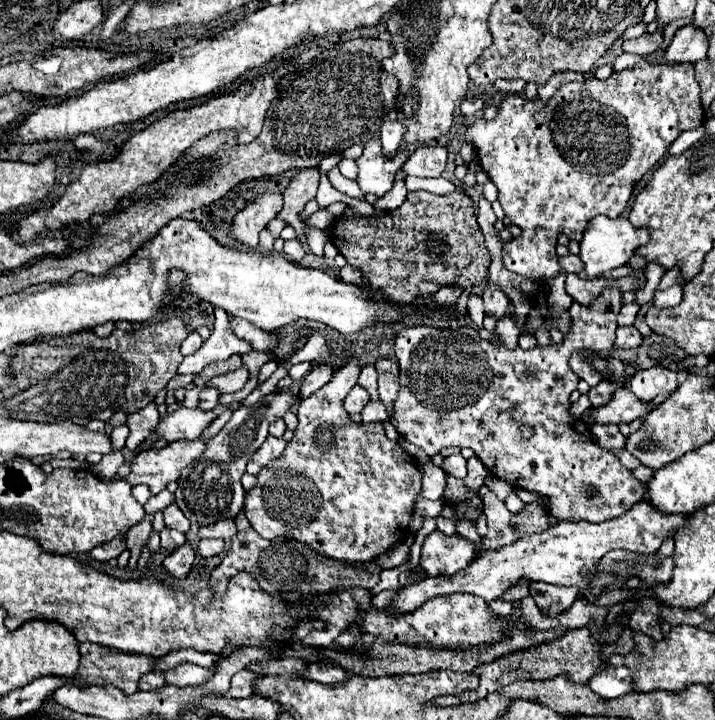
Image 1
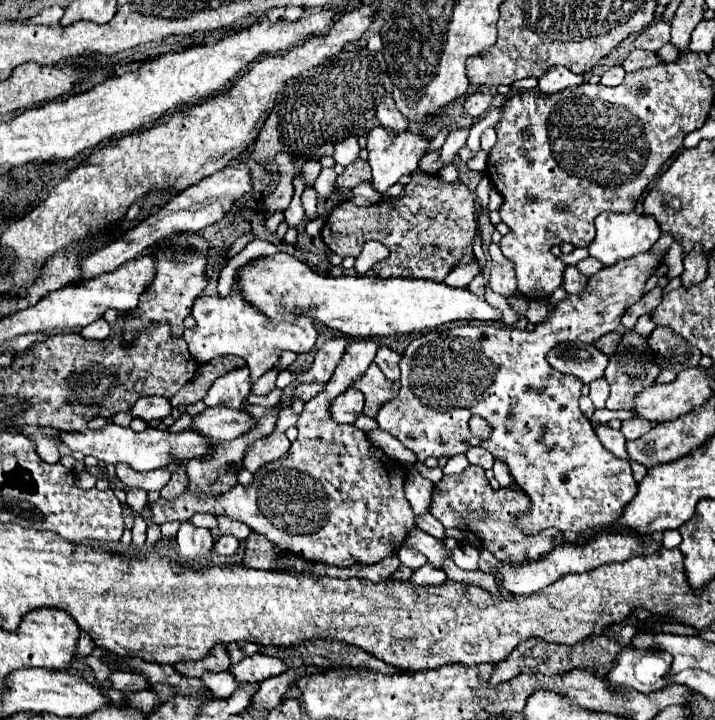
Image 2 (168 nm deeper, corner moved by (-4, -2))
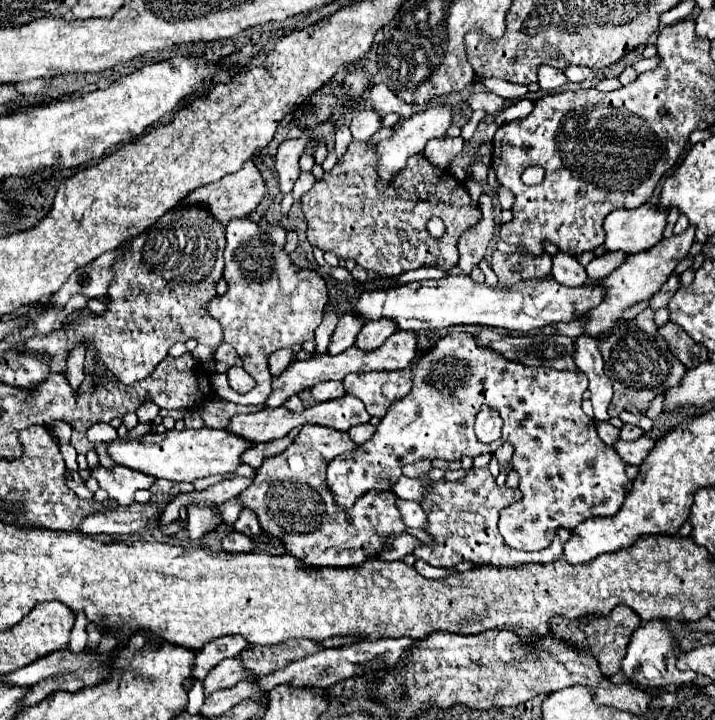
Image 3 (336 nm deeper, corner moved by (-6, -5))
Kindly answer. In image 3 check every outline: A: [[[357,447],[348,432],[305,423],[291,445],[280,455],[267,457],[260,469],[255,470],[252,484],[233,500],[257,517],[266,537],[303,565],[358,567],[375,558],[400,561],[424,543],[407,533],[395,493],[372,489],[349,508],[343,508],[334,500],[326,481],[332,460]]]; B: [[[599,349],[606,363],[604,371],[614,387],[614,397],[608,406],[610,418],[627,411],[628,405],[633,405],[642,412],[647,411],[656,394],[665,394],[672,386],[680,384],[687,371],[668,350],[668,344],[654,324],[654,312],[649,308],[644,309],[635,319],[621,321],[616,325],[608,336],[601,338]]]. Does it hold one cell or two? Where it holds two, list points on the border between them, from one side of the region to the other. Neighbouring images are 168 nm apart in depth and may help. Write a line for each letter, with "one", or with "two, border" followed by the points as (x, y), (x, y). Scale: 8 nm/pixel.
A: two, border (405, 531), (395, 536), (386, 545), (380, 553), (381, 557)
B: one

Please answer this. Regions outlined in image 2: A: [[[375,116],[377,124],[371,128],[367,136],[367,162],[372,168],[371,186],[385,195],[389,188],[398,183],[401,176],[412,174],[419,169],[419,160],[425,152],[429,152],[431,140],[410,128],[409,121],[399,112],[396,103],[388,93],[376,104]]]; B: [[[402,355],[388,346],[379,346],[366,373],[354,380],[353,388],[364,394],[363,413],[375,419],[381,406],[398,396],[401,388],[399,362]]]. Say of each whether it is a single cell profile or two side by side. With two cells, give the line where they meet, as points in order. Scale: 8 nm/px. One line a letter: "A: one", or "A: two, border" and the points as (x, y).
A: two, border (377, 124), (381, 124), (395, 132), (409, 128)
B: two, border (373, 363), (390, 380), (399, 381)

